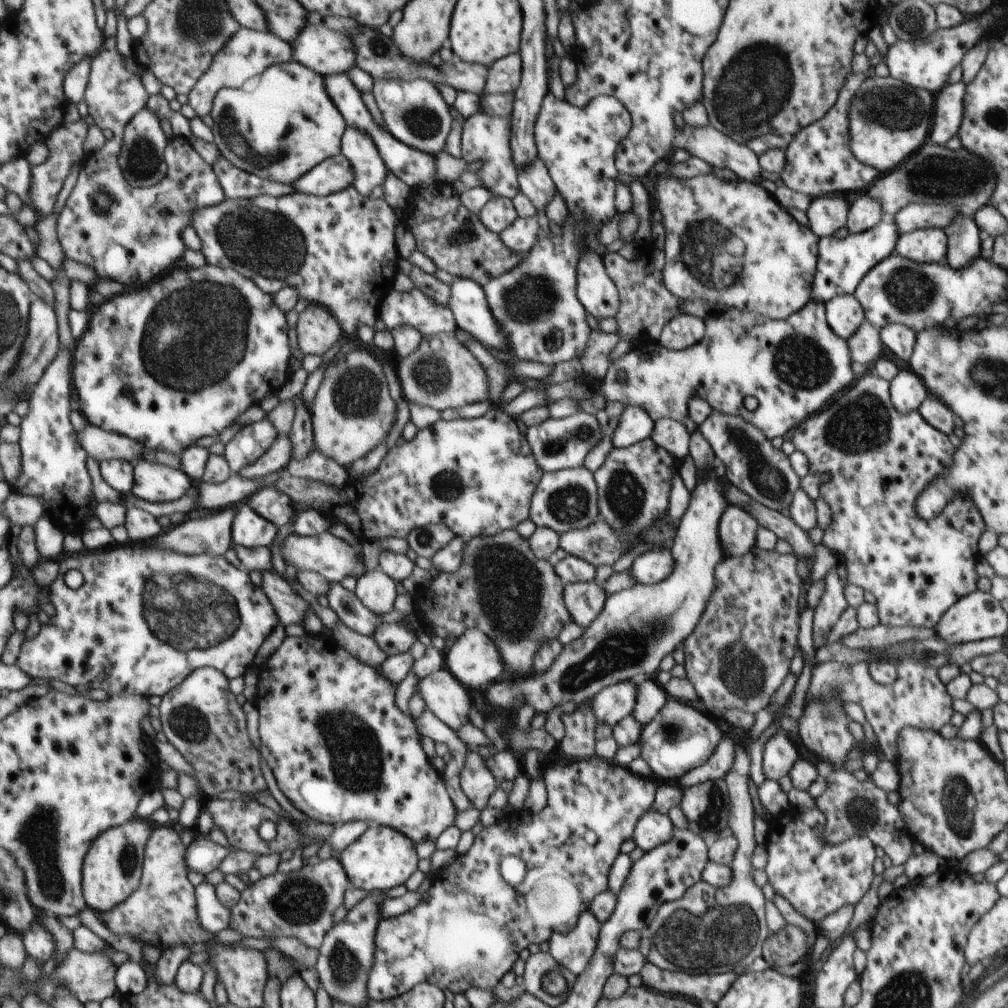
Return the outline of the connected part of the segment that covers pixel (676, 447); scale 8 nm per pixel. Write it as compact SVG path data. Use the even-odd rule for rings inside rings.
M662 417L653 423L653 427L650 437L658 446L665 448L679 460L689 454L691 434L684 423Z

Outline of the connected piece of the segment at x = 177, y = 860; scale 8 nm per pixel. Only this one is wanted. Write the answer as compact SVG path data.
M173 824L157 826L148 839L145 857L143 860L143 878L139 888L124 903L110 912L98 914L99 919L114 934L132 936L134 939L141 940L144 944L156 946L164 949L183 944L192 946L199 942L208 942L215 937L215 934L206 932L199 923L198 898L195 896L195 885L190 881L187 870L187 862L184 862L184 850L186 846L182 844L180 836L176 830L172 830Z

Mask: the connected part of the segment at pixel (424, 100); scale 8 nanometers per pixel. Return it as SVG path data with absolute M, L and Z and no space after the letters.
M384 78L373 84L372 94L382 111L385 128L394 138L409 147L434 156L444 148L453 118L450 115L450 106L430 81Z

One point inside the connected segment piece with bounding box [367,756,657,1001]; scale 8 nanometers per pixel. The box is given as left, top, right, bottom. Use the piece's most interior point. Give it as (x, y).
(592, 807)

